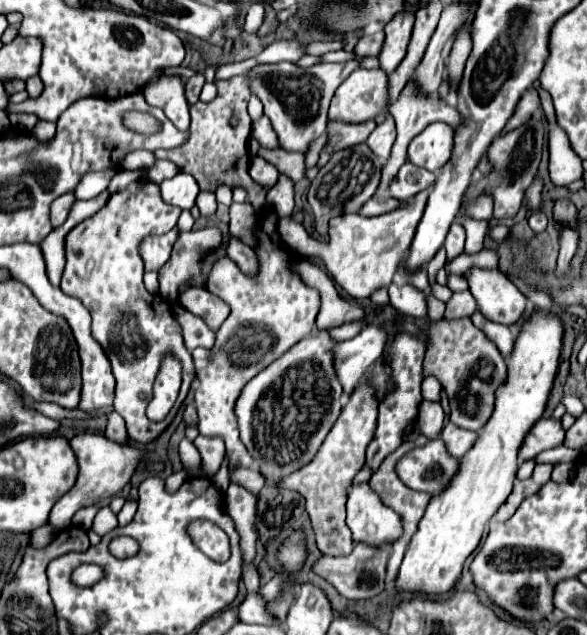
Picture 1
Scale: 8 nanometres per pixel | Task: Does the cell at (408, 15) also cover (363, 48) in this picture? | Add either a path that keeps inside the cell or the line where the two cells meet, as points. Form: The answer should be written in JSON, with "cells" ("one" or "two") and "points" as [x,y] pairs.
{"cells":"two","points":[[377,57],[378,55],[380,55],[380,51],[382,51],[382,47],[384,46],[384,41],[386,38],[385,31],[381,28]]}

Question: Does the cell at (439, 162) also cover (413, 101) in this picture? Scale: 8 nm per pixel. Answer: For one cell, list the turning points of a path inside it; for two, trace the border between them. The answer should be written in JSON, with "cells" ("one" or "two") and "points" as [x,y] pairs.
{"cells":"two","points":[[407,160],[407,150],[410,141],[412,141],[412,139],[416,135],[418,135],[418,133],[421,133],[430,123],[444,122],[455,128]]}

